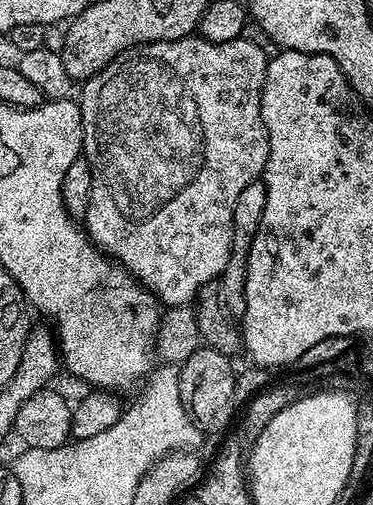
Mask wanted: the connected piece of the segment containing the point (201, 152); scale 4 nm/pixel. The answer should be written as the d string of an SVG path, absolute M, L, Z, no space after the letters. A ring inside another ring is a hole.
M188 38L141 44L138 48L130 48L128 52L123 52L115 60L109 61L96 76L92 76L82 85L83 93L81 88L77 96L83 123L82 155L89 162L93 174L93 190L85 217L85 231L100 252L105 252L118 260L144 288L154 292L155 297L167 306L190 305L206 284L216 283L222 277L233 246L233 206L237 206L241 190L245 190L245 186L260 179L267 166L269 146L267 131L261 118L261 94L269 52L266 52L261 45L247 39L209 42L202 38ZM155 162L163 162L163 184L149 184L149 208L141 208L143 186L147 184L147 176L155 174Z

